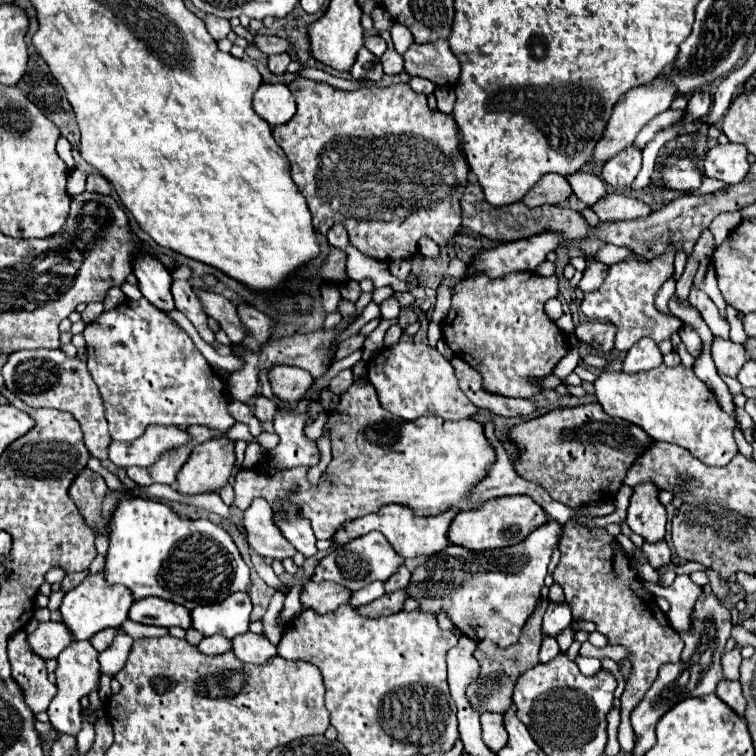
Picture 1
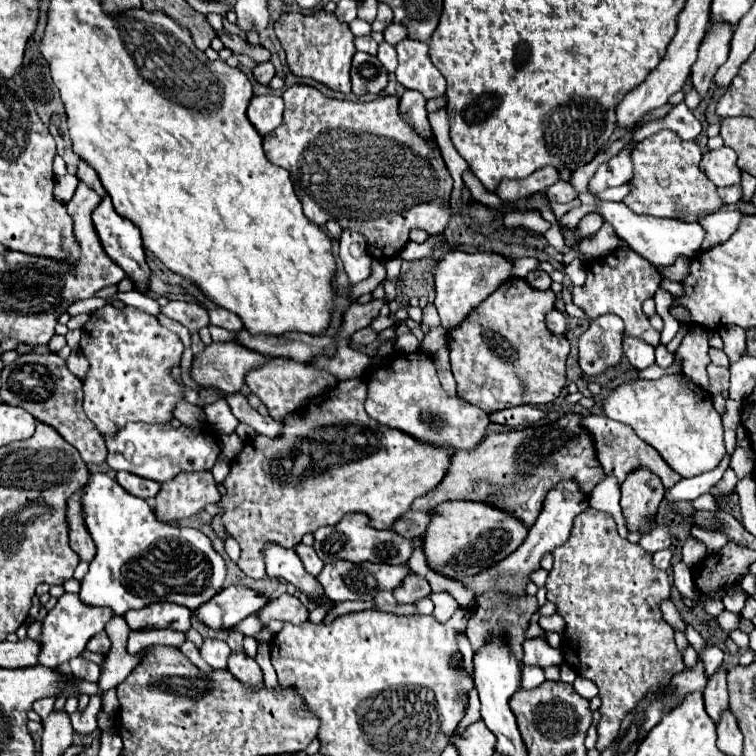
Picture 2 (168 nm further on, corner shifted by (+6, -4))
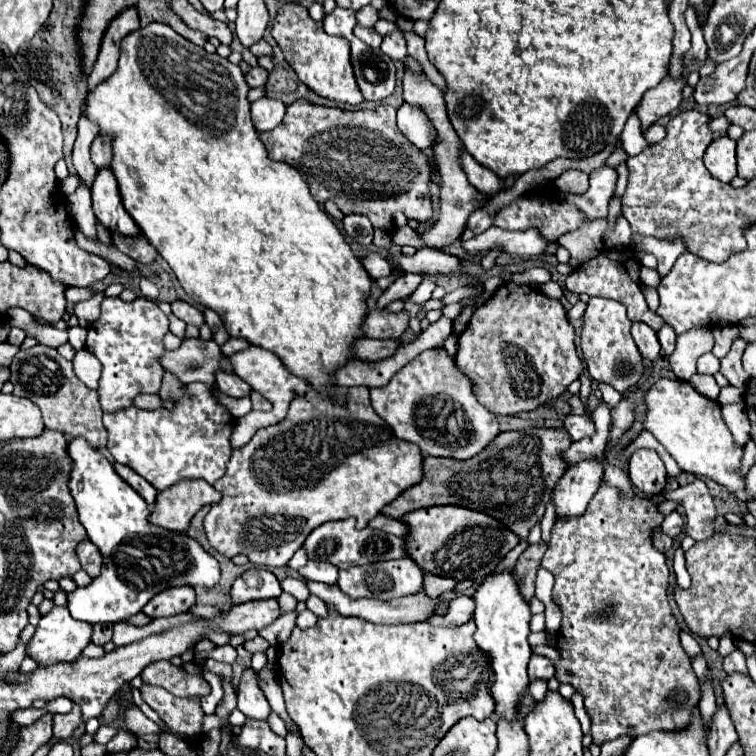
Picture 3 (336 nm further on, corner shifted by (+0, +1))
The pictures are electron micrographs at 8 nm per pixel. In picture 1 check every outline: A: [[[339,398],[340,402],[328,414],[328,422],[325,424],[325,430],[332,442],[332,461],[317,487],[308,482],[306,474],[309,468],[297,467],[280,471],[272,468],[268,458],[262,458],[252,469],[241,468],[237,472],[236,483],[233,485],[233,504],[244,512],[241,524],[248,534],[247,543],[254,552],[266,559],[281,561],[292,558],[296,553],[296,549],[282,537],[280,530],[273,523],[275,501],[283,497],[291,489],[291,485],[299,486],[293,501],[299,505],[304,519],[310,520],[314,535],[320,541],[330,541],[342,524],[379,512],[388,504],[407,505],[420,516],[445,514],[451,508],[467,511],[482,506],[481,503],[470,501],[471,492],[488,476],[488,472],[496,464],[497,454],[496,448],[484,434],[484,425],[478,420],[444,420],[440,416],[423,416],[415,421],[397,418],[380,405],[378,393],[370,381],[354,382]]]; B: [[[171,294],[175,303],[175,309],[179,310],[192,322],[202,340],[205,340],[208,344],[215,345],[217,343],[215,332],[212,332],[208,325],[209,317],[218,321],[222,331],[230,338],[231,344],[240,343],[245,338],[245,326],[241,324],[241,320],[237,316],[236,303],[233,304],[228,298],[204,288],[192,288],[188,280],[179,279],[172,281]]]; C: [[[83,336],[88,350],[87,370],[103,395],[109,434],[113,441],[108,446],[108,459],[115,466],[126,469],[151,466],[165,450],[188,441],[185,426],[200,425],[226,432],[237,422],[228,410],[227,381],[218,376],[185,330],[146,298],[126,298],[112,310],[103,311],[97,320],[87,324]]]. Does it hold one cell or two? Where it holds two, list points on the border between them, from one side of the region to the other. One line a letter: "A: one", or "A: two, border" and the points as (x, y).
A: two, border (272, 507), (259, 496), (242, 510)
B: two, border (193, 288), (192, 290), (202, 309), (209, 316)
C: two, border (183, 428), (172, 424), (153, 424), (131, 441), (113, 441)

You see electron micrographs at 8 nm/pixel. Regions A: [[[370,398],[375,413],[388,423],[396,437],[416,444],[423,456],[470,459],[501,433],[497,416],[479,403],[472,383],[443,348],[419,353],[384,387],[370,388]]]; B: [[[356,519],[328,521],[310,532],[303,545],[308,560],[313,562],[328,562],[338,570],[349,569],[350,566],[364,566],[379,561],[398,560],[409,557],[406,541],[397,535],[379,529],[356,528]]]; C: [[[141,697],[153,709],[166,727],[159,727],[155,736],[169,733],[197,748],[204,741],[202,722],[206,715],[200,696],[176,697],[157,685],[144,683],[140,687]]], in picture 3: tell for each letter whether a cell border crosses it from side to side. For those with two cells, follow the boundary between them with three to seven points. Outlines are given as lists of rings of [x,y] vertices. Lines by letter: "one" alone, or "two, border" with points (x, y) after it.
A: one
B: one
C: one

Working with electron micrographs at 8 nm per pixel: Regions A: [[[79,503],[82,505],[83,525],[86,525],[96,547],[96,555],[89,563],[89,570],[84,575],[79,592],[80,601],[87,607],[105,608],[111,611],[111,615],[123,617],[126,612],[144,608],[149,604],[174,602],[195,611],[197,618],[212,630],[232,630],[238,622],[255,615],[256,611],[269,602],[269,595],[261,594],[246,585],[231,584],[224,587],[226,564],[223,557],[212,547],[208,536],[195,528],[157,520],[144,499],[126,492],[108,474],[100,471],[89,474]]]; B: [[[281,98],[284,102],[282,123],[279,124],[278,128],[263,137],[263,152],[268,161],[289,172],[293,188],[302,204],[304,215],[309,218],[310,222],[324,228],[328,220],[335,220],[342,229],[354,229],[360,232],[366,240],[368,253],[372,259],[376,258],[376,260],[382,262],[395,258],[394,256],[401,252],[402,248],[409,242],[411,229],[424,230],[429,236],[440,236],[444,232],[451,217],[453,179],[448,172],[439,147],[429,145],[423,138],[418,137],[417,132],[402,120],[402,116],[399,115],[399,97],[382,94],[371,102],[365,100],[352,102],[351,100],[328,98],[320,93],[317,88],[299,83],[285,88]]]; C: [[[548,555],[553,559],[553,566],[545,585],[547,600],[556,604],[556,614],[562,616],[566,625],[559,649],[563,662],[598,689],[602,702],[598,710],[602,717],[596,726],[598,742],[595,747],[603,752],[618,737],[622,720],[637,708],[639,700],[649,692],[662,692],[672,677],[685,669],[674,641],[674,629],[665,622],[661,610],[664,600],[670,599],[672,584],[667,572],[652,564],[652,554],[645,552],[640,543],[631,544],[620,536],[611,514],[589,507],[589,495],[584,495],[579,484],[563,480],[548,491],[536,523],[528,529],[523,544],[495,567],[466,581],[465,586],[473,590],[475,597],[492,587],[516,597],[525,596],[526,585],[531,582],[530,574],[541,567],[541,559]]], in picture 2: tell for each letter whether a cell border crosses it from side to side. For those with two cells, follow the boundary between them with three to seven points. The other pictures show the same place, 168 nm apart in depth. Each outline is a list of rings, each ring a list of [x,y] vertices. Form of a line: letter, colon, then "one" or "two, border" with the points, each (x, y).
A: two, border (225, 587), (209, 600), (194, 610)
B: one
C: two, border (588, 507), (573, 520), (569, 535), (565, 541), (559, 544), (549, 555)

